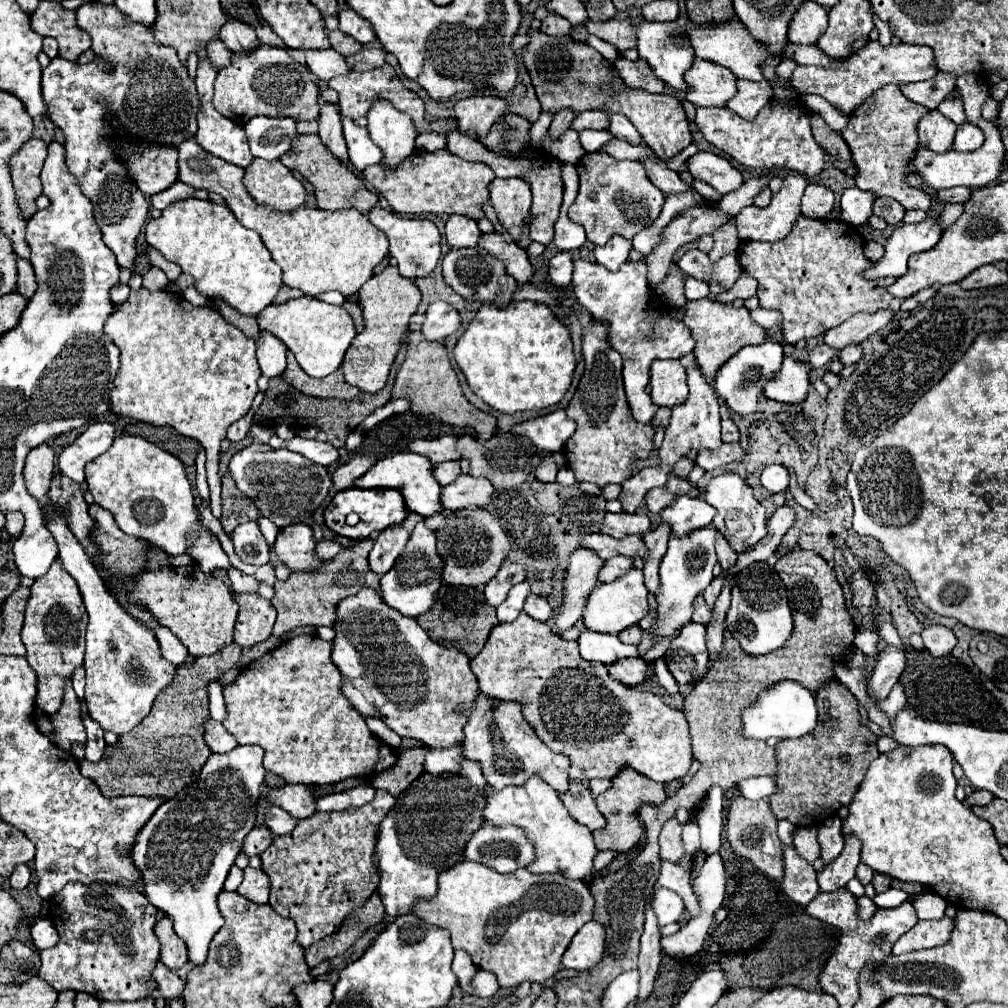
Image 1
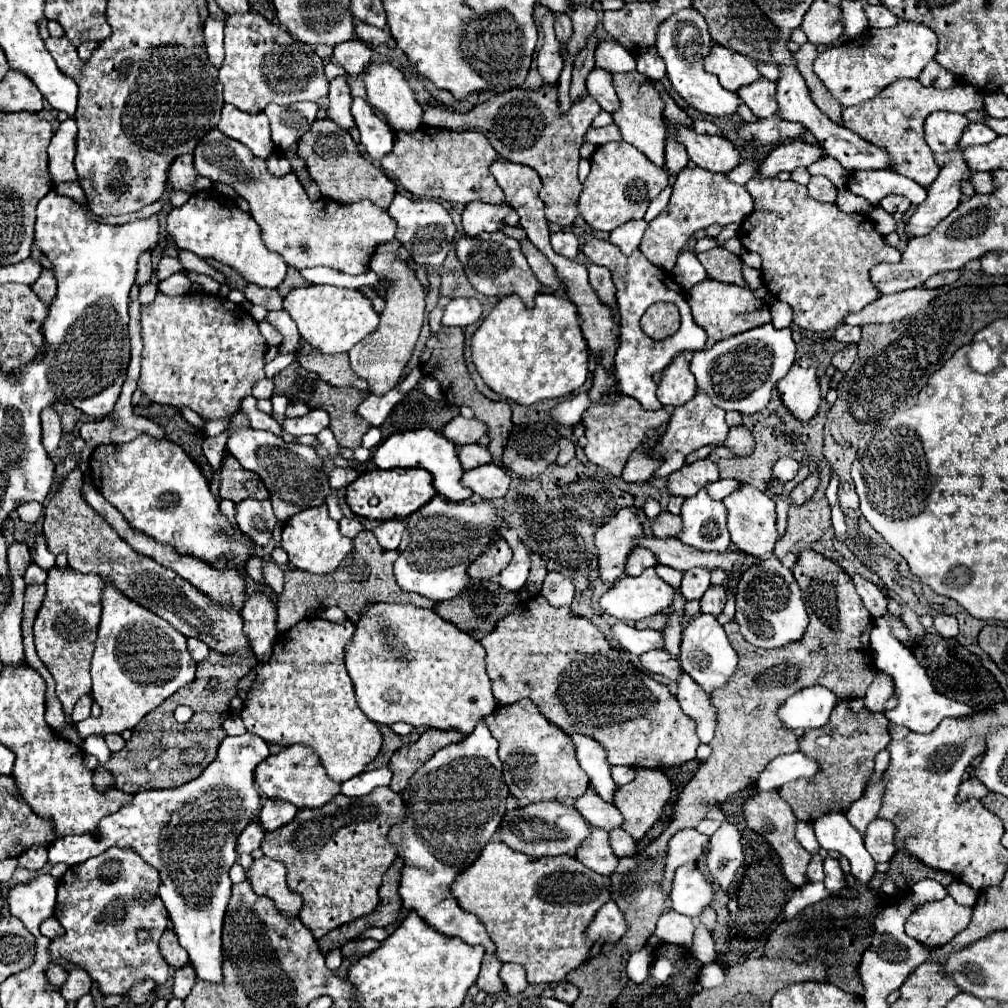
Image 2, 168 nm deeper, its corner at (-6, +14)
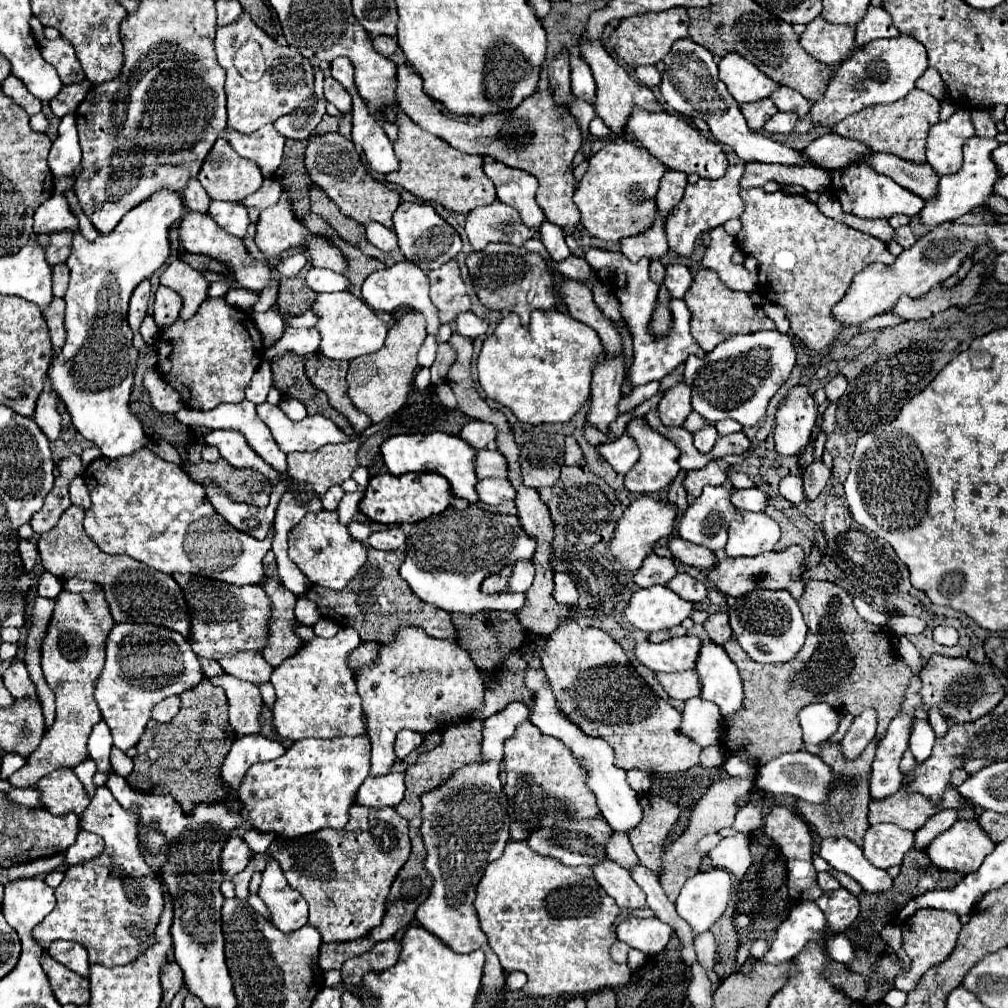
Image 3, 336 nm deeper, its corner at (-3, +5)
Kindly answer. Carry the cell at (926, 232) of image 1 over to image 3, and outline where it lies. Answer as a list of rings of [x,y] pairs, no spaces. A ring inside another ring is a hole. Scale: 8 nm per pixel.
[[[970,137],[964,145],[964,163],[958,173],[954,175],[940,175],[938,181],[938,191],[934,197],[930,197],[922,209],[920,223],[926,229],[934,229],[940,223],[954,221],[962,215],[966,215],[972,207],[984,205],[984,201],[992,195],[992,185],[1000,177],[996,171],[996,165],[990,159],[990,153],[998,147],[1000,143],[996,139],[984,139],[984,137]]]

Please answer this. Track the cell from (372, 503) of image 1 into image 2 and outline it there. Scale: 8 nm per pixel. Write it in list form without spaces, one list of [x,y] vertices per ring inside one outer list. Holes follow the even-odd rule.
[[[393,468],[393,470],[371,470],[361,474],[347,486],[347,504],[357,516],[369,520],[393,520],[407,518],[425,506],[437,492],[433,490],[433,476],[421,468]]]

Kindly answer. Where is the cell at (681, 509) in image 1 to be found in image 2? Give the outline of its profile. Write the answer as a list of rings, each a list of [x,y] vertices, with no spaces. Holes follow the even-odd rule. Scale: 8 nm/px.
[[[729,478],[729,480],[717,480],[717,482],[709,484],[707,492],[713,500],[723,500],[725,496],[729,496],[733,490],[739,490],[739,488],[741,488],[741,482]]]

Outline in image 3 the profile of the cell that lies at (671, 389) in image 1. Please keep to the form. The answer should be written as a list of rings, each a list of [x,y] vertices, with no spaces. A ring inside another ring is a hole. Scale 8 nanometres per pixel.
[[[684,381],[670,387],[658,403],[658,415],[666,427],[680,427],[690,411],[690,387]]]

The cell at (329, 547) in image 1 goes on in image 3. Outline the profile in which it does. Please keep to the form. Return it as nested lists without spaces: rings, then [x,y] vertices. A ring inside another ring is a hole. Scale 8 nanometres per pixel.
[[[350,521],[350,523],[348,523],[348,531],[350,531],[352,539],[362,541],[362,543],[364,543],[364,541],[368,539],[368,535],[370,535],[368,525],[364,525],[364,523],[356,523],[356,521]]]

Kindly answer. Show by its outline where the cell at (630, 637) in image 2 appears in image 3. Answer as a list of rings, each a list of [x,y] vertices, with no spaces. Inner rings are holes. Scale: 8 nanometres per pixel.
[[[684,635],[672,637],[662,643],[642,641],[636,643],[636,659],[652,671],[684,671],[694,669],[694,659],[698,655],[702,639]]]

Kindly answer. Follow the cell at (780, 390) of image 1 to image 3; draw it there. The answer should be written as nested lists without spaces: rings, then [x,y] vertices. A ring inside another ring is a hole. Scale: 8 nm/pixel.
[[[806,385],[788,389],[784,403],[776,411],[774,441],[780,455],[800,455],[810,441],[816,423],[816,401]]]

